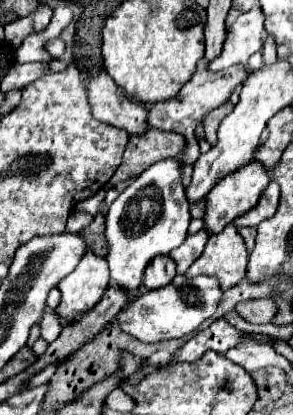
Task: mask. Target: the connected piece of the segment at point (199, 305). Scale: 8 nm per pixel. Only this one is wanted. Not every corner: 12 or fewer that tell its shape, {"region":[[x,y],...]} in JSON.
{"region":[[175,275],[127,303],[113,325],[145,343],[197,331],[217,279]]}

